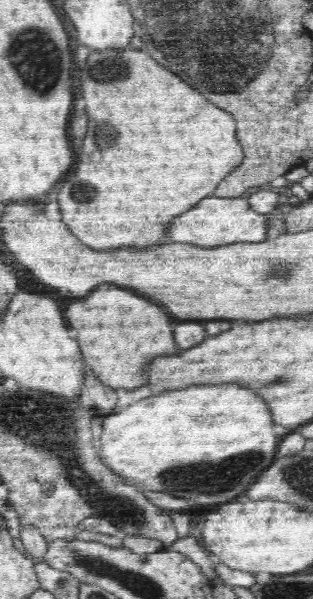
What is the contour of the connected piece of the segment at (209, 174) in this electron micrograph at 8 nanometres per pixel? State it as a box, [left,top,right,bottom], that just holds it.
[57,48,244,250]

